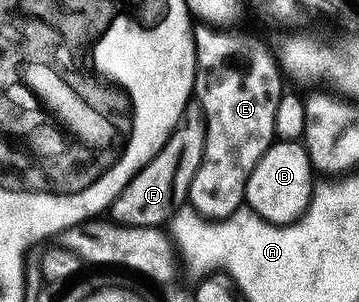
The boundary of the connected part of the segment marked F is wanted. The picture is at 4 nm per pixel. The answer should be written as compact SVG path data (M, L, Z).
M197 102L187 105L183 120L173 130L173 134L161 146L161 150L146 166L121 190L121 194L111 203L109 216L114 223L125 224L129 228L157 228L166 225L178 208L184 207L191 191L193 174L201 166L205 154L205 134L207 123L203 108Z

